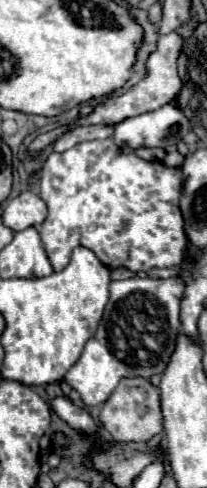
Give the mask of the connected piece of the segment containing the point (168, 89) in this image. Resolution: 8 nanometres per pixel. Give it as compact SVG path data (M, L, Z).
M171 32L171 34L165 34L159 38L159 48L157 52L153 52L147 60L147 76L135 84L129 92L125 92L123 96L115 96L115 98L109 98L105 100L103 104L97 104L93 108L93 114L89 114L87 118L81 118L77 124L71 124L71 126L65 126L65 128L57 128L53 132L47 132L47 134L41 134L37 136L31 146L29 146L29 152L39 152L43 150L47 144L55 142L65 130L71 130L75 126L87 126L87 124L117 124L125 118L131 118L131 116L139 116L139 114L145 114L145 112L153 112L165 104L177 104L177 92L181 92L181 78L177 74L177 56L181 52L181 44L183 44L183 36L177 34L177 32Z

